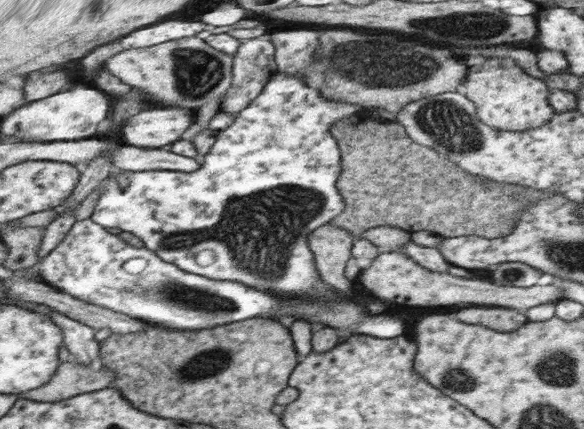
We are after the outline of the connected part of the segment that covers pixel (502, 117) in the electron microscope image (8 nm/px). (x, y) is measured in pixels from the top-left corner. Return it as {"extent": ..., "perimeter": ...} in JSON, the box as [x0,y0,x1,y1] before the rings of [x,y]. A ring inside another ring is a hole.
{"extent":[464,59,554,131],"perimeter":[[[488,59],[482,65],[468,66],[468,75],[464,89],[468,99],[476,103],[476,113],[480,111],[481,121],[500,131],[524,131],[548,123],[554,115],[552,106],[548,105],[548,89],[542,81],[526,75],[510,59]]]}

